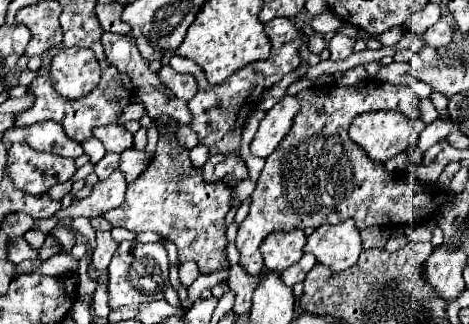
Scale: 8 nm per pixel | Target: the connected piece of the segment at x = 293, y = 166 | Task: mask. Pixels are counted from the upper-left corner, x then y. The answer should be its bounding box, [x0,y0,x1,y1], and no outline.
[235,79,439,275]

